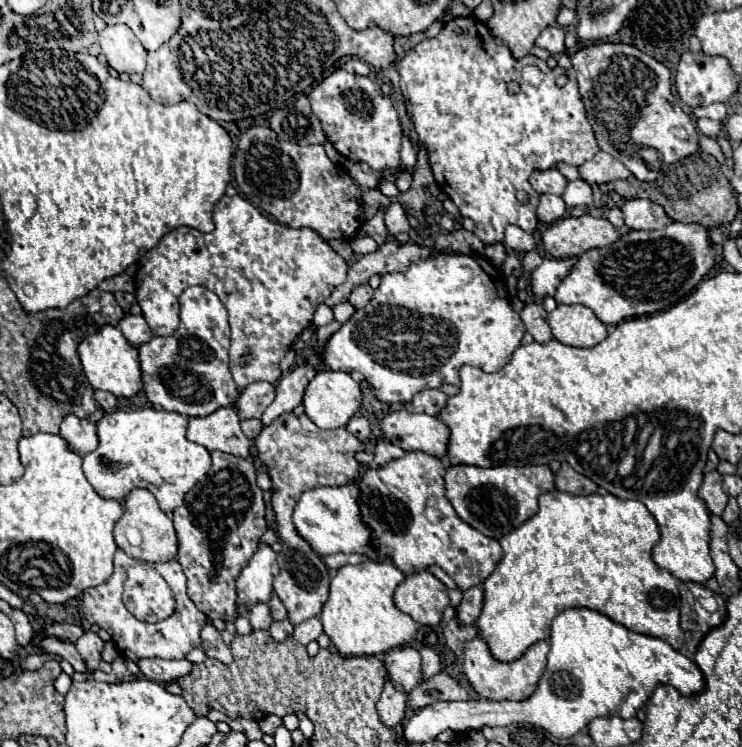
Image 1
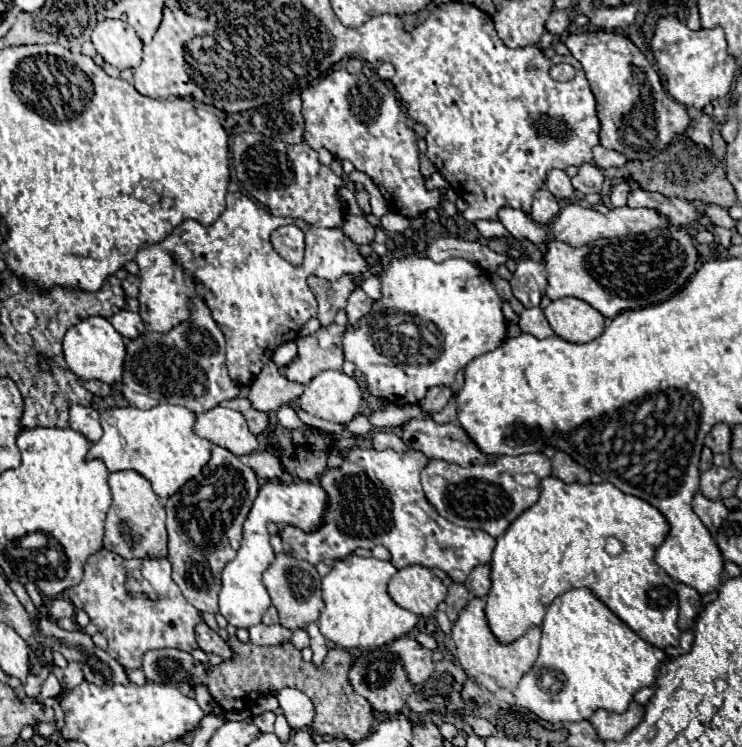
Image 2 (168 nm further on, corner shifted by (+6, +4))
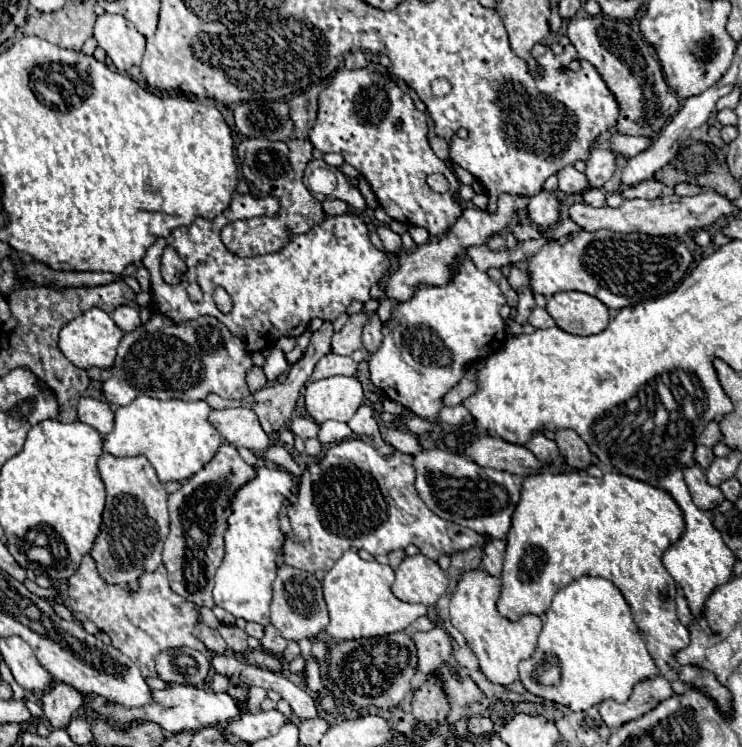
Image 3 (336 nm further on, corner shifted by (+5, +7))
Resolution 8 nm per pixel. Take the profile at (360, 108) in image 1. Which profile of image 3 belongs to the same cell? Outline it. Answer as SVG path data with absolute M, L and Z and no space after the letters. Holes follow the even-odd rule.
M343 68L343 70L337 70L331 76L327 88L323 88L319 92L317 120L309 132L309 140L323 154L325 152L343 154L345 162L351 164L355 170L359 170L359 174L365 176L365 180L373 188L379 204L393 220L403 222L407 226L425 226L431 236L439 236L455 224L455 220L463 208L457 198L459 182L457 182L453 170L449 170L445 166L445 162L439 160L433 154L433 150L429 148L427 130L429 128L427 128L425 114L413 106L411 98L389 76L383 76L369 68L361 68L361 70ZM431 174L443 174L449 180L451 188L445 194L433 192L427 184L427 176L431 176Z

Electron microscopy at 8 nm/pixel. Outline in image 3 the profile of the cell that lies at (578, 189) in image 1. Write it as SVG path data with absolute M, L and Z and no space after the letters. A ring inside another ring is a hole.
M599 146L591 152L591 158L587 160L585 176L591 188L603 188L603 184L613 176L615 172L615 154L609 152L609 148Z

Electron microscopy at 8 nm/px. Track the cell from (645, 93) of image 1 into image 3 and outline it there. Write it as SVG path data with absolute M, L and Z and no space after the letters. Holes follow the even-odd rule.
M607 16L573 18L567 28L567 36L575 46L579 58L591 62L599 76L605 80L607 88L613 92L619 104L619 118L615 130L625 136L647 136L657 140L663 126L679 112L677 94L665 84L659 60L643 40L641 34L633 32L621 20L609 20Z

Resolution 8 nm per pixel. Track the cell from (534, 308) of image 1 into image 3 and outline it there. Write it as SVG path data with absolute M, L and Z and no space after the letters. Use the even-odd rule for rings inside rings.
M535 308L535 310L531 312L531 316L527 318L527 322L529 322L533 328L551 328L551 326L555 326L555 320L547 314L545 308Z

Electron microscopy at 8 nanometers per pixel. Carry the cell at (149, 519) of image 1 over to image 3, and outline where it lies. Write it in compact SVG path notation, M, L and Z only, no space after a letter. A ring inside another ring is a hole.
M107 452L99 458L99 474L107 490L107 504L103 512L103 526L91 550L93 560L97 562L97 572L107 584L119 584L131 590L137 590L137 578L143 572L153 572L161 564L163 542L169 534L169 514L167 514L167 492L163 484L157 480L153 466L145 456L135 458L115 458Z

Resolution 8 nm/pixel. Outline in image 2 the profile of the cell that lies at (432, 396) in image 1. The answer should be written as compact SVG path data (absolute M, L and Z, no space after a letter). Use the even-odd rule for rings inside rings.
M432 387L428 393L426 393L426 399L420 403L420 407L426 411L426 413L436 413L436 411L442 411L446 407L446 403L452 399L454 391L450 387Z

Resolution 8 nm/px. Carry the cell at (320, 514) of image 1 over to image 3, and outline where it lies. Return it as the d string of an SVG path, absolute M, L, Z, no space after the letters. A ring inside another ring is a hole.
M275 466L255 468L255 478L233 498L233 516L229 518L229 532L225 534L225 558L215 574L215 604L247 622L269 624L271 582L275 580L275 556L283 546L286 535L279 527L279 510L293 494L297 482L287 470Z

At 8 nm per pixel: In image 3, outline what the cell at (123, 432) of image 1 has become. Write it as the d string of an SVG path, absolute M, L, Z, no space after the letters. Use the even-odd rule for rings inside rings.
M137 396L129 406L115 408L115 428L103 438L103 450L117 458L145 456L163 484L183 482L197 474L221 446L219 432L207 422L209 412L205 400L183 402Z

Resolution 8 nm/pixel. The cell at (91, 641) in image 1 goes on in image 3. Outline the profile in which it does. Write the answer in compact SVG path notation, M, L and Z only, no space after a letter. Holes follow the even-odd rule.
M55 680L41 698L43 714L53 728L65 728L83 704L83 694L71 684Z

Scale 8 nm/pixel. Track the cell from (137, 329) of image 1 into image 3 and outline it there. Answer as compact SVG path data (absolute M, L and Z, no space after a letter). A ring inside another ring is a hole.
M119 306L119 308L113 312L113 320L115 320L115 324L117 324L123 332L131 332L133 328L137 328L137 326L141 324L139 310L133 308L133 306Z

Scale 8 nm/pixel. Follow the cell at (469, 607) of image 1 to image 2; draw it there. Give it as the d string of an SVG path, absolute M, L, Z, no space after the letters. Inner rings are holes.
M484 563L480 567L474 567L472 573L466 579L466 587L476 595L476 597L486 597L490 591L490 565Z

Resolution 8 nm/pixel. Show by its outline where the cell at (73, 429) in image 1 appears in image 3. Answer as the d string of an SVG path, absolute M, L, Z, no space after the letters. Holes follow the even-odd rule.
M81 398L77 404L79 422L93 426L101 436L113 430L113 410L109 404L95 398Z

